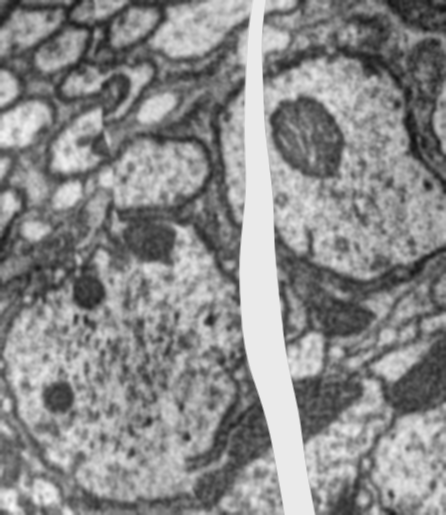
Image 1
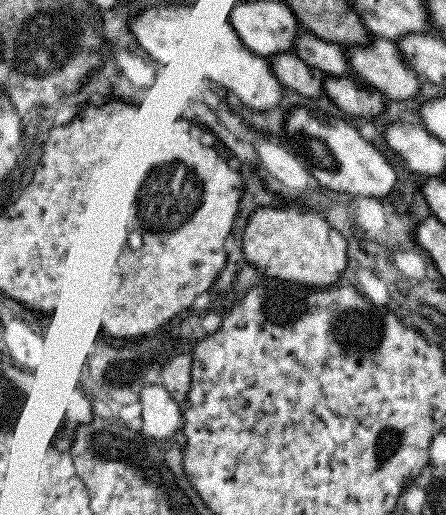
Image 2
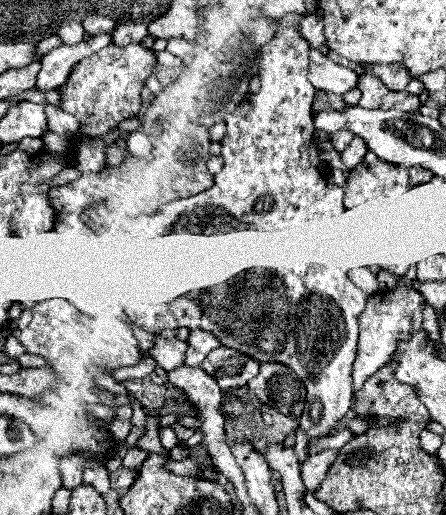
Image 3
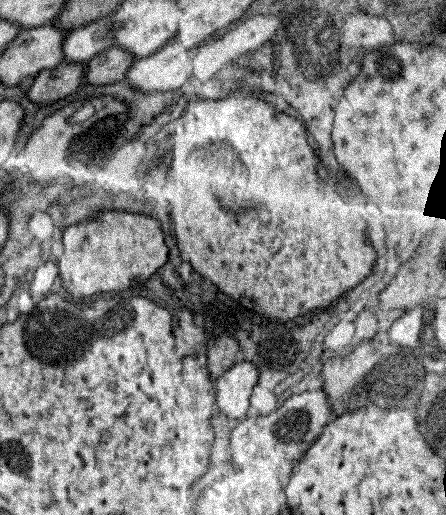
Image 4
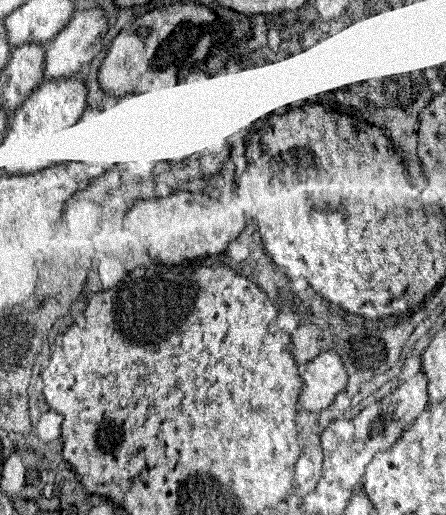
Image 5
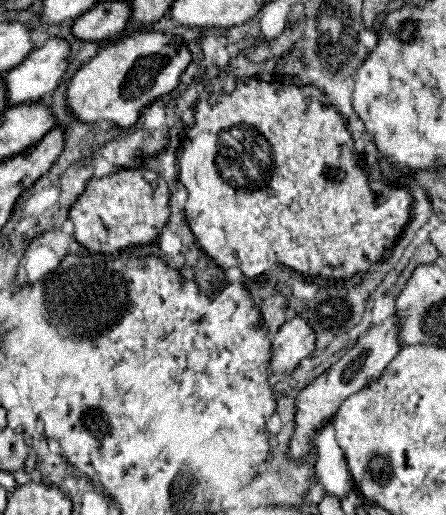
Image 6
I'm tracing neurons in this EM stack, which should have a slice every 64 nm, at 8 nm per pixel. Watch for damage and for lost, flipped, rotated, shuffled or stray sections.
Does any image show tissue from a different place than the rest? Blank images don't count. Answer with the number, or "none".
3

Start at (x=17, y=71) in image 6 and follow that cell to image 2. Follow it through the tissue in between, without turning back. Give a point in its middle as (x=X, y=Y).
(x=419, y=154)

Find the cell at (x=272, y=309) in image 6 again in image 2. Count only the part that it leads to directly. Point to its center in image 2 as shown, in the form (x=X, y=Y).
(x=176, y=375)

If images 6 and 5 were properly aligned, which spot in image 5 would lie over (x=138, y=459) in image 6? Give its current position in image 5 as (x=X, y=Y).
(x=151, y=467)

